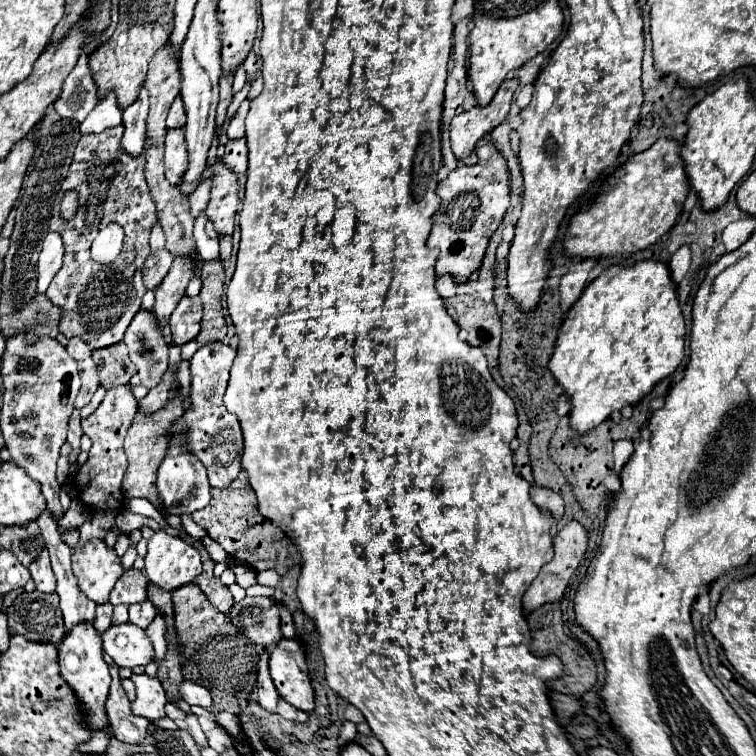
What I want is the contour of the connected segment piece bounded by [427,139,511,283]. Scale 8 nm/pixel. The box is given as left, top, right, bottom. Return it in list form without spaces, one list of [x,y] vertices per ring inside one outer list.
[[[483,139],[477,143],[479,163],[473,167],[457,167],[437,185],[441,209],[433,215],[433,229],[427,245],[441,251],[437,259],[437,275],[451,275],[455,283],[465,283],[479,271],[491,235],[499,227],[509,207],[509,171],[501,153]]]

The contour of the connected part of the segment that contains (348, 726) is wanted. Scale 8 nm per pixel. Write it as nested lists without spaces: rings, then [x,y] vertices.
[[[351,721],[343,722],[343,725],[340,728],[340,734],[338,738],[338,743],[340,747],[353,742],[356,740],[357,737],[357,730],[354,723]]]

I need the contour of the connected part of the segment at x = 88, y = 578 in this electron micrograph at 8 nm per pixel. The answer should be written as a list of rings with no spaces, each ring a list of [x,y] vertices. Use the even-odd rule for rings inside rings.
[[[89,541],[83,549],[73,547],[73,573],[81,591],[95,603],[107,603],[115,581],[123,567],[115,551],[107,549],[103,541]]]

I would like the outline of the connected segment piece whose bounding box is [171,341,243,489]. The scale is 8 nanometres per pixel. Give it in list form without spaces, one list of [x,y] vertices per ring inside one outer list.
[[[215,341],[205,347],[201,347],[193,359],[191,359],[191,399],[193,407],[185,411],[185,415],[171,427],[173,435],[185,433],[189,449],[193,455],[201,459],[201,463],[209,471],[209,483],[211,487],[225,489],[231,485],[231,481],[239,475],[241,471],[241,453],[243,453],[243,435],[237,417],[233,417],[225,405],[223,405],[223,395],[227,389],[229,381],[229,369],[235,359],[235,349],[229,345]]]

